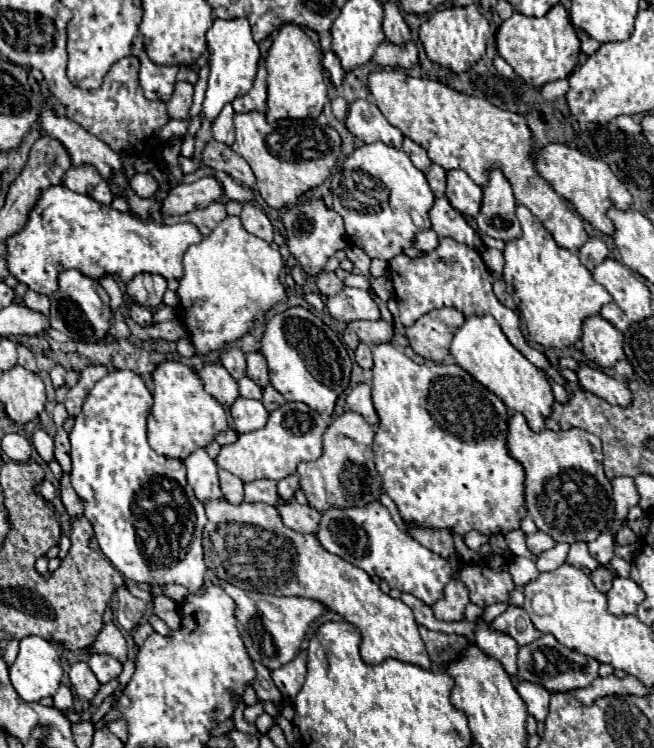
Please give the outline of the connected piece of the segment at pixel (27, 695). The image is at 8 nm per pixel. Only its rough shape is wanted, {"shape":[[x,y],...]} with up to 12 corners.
{"shape":[[24,637],[10,681],[24,701],[40,701],[60,687],[56,647]]}

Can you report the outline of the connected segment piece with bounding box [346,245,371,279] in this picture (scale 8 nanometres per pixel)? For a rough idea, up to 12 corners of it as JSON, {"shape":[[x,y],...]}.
{"shape":[[357,246],[346,249],[348,259],[354,267],[370,278],[371,260]]}

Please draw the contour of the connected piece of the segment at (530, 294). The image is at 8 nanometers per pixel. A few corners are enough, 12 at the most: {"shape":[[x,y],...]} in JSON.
{"shape":[[524,205],[502,277],[528,339],[566,349],[612,297]]}

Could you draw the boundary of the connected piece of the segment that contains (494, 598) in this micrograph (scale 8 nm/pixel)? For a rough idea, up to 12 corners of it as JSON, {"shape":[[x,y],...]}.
{"shape":[[464,565],[458,577],[480,607],[516,587],[506,567]]}

